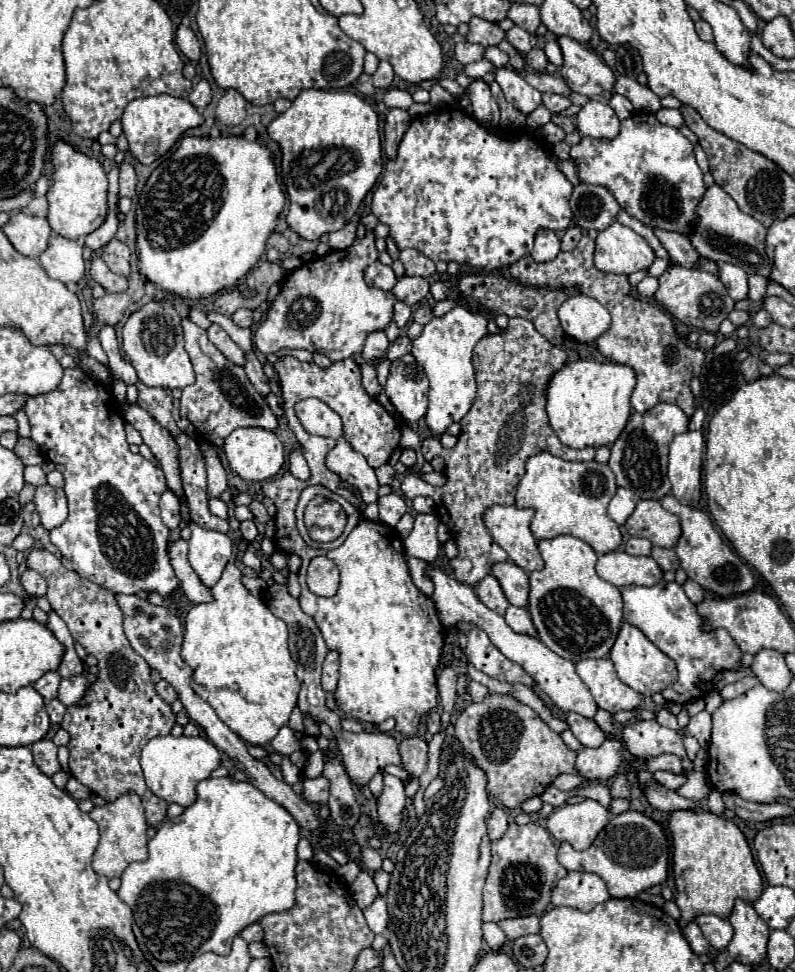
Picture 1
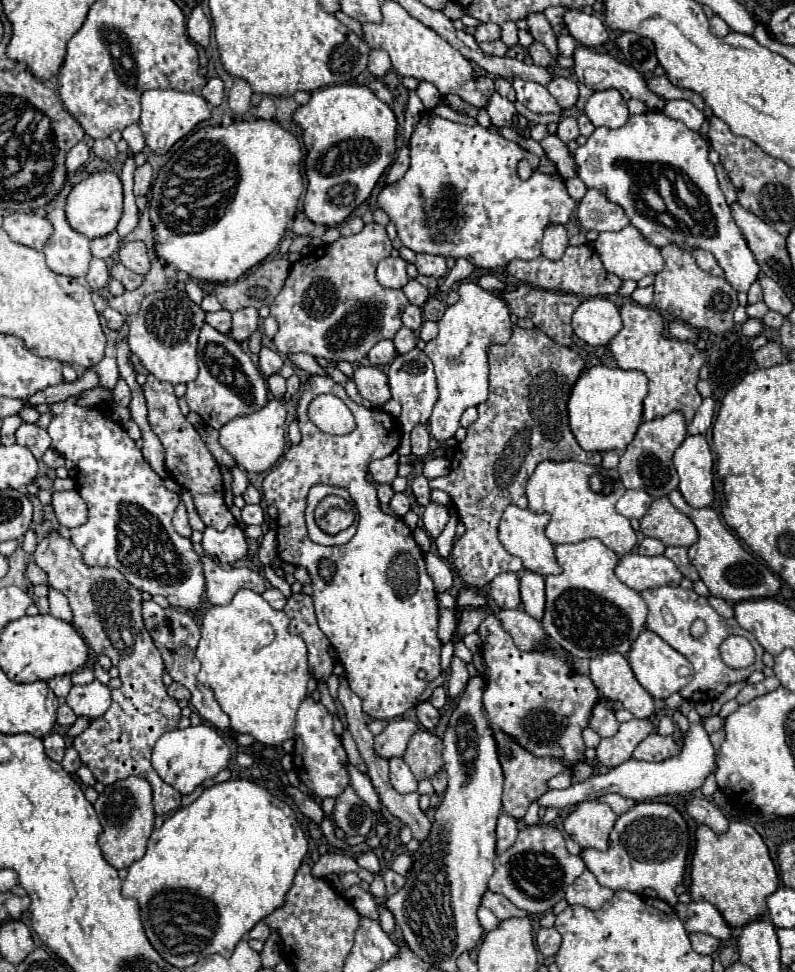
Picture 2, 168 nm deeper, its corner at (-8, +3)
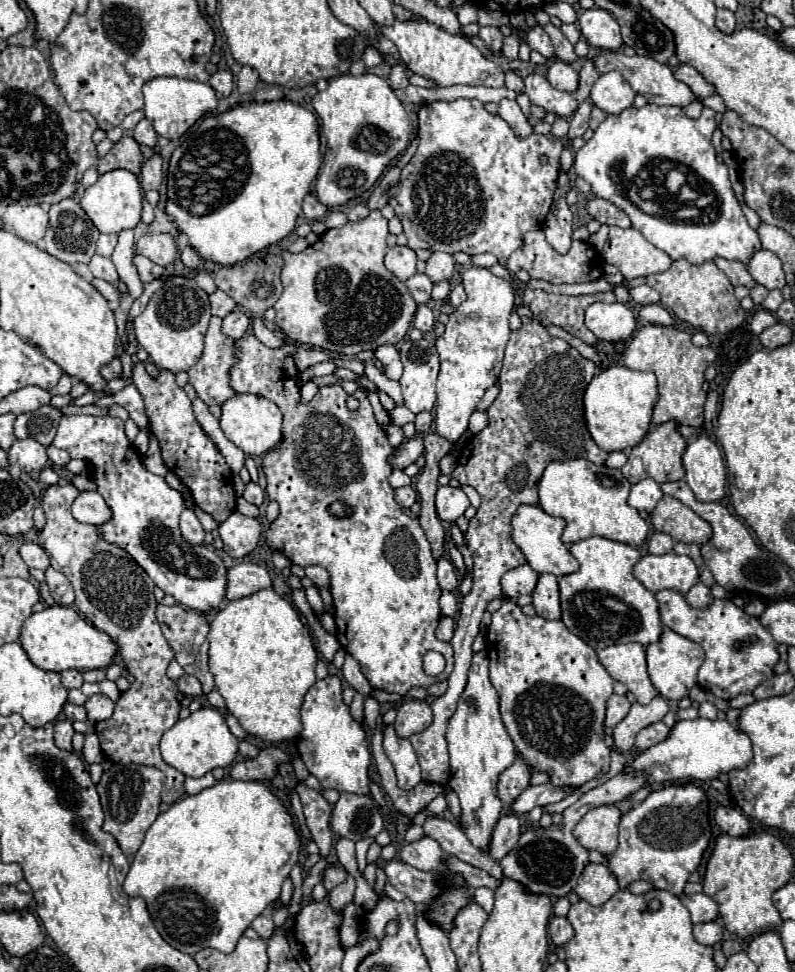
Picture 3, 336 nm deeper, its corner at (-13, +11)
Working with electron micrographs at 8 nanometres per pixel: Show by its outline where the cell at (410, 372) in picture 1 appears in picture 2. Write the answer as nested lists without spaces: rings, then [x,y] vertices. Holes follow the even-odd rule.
[[[417,347],[411,349],[409,353],[397,355],[395,361],[387,369],[387,377],[389,377],[391,397],[403,405],[403,411],[401,411],[401,415],[397,419],[401,429],[403,429],[403,433],[411,433],[411,429],[415,425],[427,423],[427,419],[431,417],[433,405],[437,401],[437,381],[435,381],[433,363],[429,361],[429,357]]]

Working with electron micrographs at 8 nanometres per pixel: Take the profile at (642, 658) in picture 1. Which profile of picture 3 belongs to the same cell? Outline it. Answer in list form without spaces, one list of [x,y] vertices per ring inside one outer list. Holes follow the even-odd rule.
[[[664,627],[662,635],[656,643],[650,643],[646,647],[646,661],[648,661],[648,675],[652,685],[658,689],[658,693],[664,699],[680,701],[688,695],[688,691],[696,685],[696,673],[704,661],[704,651],[700,645],[692,643],[690,639],[674,633],[672,629]]]

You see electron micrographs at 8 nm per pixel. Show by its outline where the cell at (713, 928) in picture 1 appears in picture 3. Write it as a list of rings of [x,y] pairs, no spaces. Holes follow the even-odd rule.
[[[704,893],[696,895],[680,895],[682,905],[690,911],[692,923],[706,923],[706,921],[716,921],[718,919],[718,905],[712,897]]]

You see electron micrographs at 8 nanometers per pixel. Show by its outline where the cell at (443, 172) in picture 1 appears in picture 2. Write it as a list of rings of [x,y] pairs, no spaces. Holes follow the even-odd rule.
[[[423,113],[413,137],[411,137],[411,165],[405,177],[393,185],[387,185],[379,193],[379,207],[397,225],[397,233],[405,247],[415,253],[431,253],[441,257],[463,257],[481,269],[505,267],[511,259],[535,259],[541,255],[541,237],[549,223],[565,225],[575,201],[567,195],[565,181],[559,175],[533,173],[531,179],[521,181],[517,175],[517,163],[527,159],[533,167],[539,165],[539,157],[519,147],[497,133],[489,133],[481,125],[461,125],[443,119],[435,113]]]

